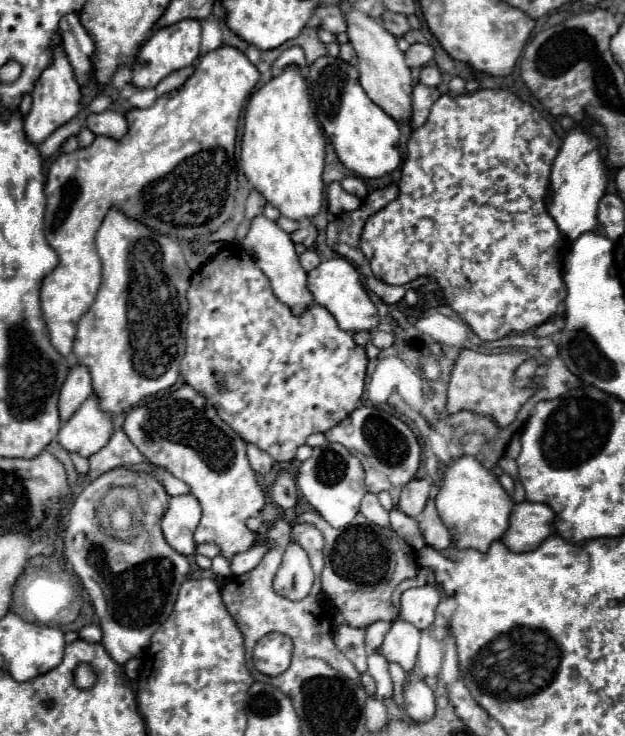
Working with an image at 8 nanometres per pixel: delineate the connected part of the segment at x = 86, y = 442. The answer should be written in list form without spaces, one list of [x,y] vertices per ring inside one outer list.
[[[93,394],[85,404],[65,422],[57,434],[59,444],[67,452],[75,452],[79,456],[89,458],[91,454],[99,452],[113,434],[111,416],[101,412],[97,404],[97,396]]]

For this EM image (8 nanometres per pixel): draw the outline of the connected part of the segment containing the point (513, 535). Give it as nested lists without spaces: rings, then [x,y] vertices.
[[[519,502],[509,516],[509,528],[501,542],[511,552],[529,552],[541,544],[541,540],[553,534],[553,512],[547,504]]]

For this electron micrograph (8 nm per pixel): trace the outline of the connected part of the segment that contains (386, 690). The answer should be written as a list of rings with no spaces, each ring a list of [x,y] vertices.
[[[369,654],[369,674],[373,676],[375,684],[377,684],[377,698],[385,700],[385,698],[391,698],[393,694],[393,682],[389,678],[389,674],[381,674],[381,666],[373,666],[373,654]]]

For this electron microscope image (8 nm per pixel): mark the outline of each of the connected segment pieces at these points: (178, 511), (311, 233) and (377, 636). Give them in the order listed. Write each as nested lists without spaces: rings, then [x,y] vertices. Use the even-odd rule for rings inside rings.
[[[191,494],[171,496],[169,508],[161,522],[167,544],[185,556],[193,554],[195,552],[193,532],[199,524],[199,518],[201,518],[201,508],[195,496]]]
[[[309,224],[309,226],[305,226],[305,228],[301,228],[301,230],[297,230],[297,232],[291,234],[293,242],[301,242],[307,248],[311,248],[315,244],[315,238],[317,238],[317,228],[313,224]]]
[[[381,620],[367,626],[367,634],[365,634],[367,652],[375,652],[383,644],[383,638],[389,632],[389,628],[391,628],[391,622],[381,622]]]

